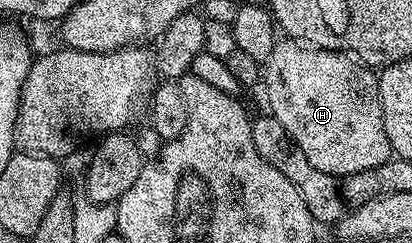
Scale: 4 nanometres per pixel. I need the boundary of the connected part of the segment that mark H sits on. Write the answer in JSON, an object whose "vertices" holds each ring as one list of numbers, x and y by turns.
{"vertices":[[284,37,262,64,262,91,268,94,271,118,282,121,282,129,306,153,306,161,314,169,349,175,375,169,393,158,382,121,380,80,377,72,359,59]]}

